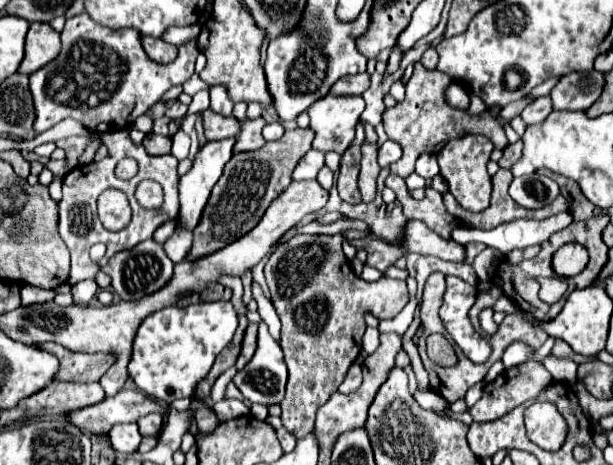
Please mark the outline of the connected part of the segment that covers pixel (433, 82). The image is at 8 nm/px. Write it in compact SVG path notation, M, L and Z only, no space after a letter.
M415 63L415 71L407 81L407 95L403 103L397 103L393 109L383 113L383 125L389 139L401 145L403 157L391 165L391 173L407 179L415 171L415 161L423 153L437 153L447 141L465 137L465 135L483 135L487 137L495 149L505 149L507 137L501 123L489 113L483 111L481 115L471 115L469 111L455 109L445 99L445 89L451 85L451 77L437 69L427 71L421 63Z

